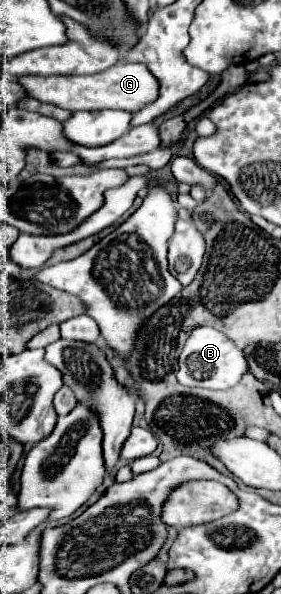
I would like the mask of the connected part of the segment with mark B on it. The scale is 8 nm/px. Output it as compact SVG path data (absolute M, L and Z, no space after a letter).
M196 327L190 331L186 345L178 359L178 381L188 387L206 387L206 389L230 389L242 375L248 373L244 351L238 349L228 337L212 327Z

